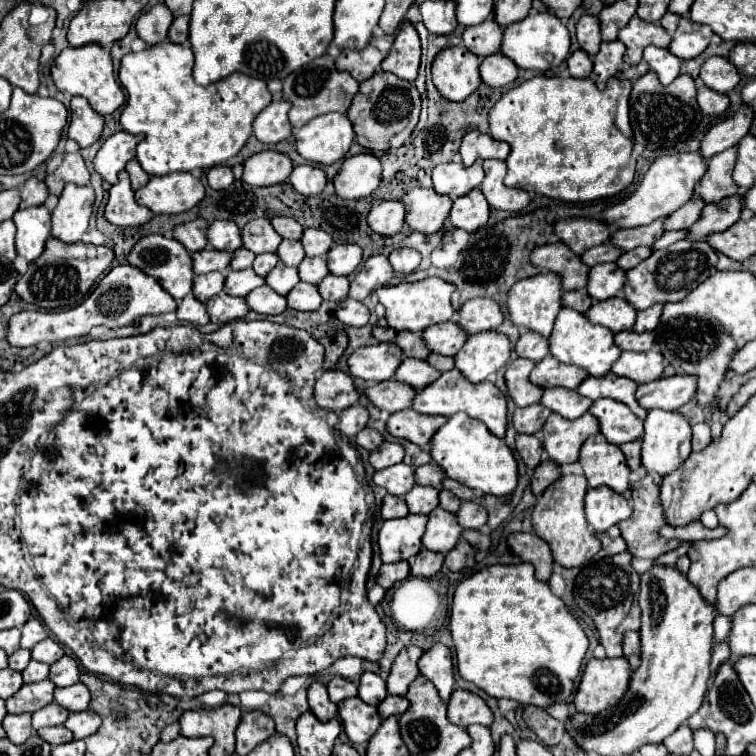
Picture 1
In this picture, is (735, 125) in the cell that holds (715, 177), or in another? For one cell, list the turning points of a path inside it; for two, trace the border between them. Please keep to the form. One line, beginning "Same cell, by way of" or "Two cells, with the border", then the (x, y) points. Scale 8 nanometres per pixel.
Two cells, with the border (707, 161), (711, 159), (711, 157), (714, 157), (715, 155), (718, 155), (719, 153), (722, 153), (723, 151), (730, 149), (731, 147), (737, 146)

